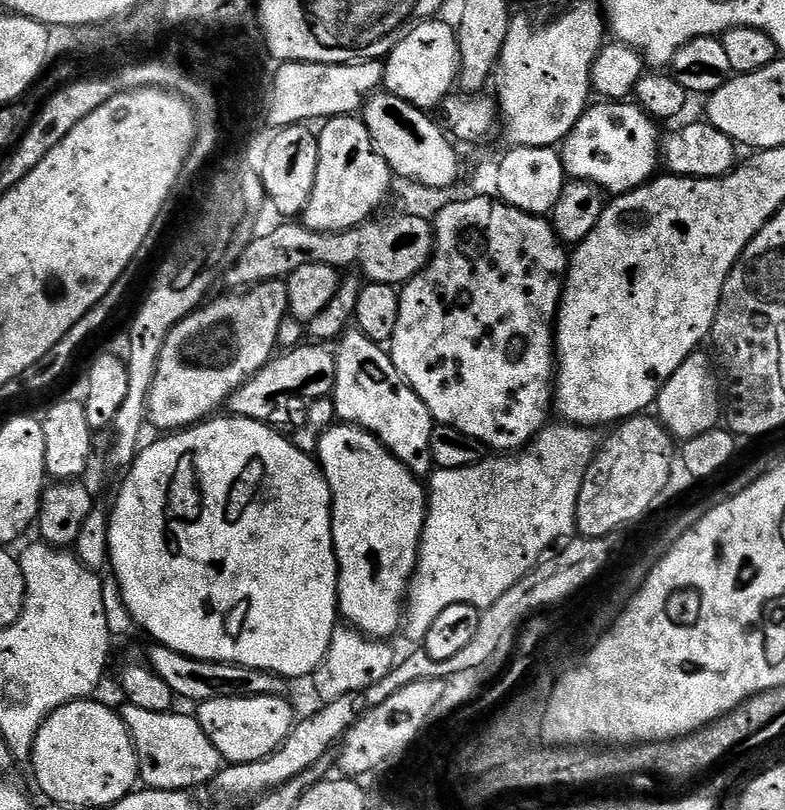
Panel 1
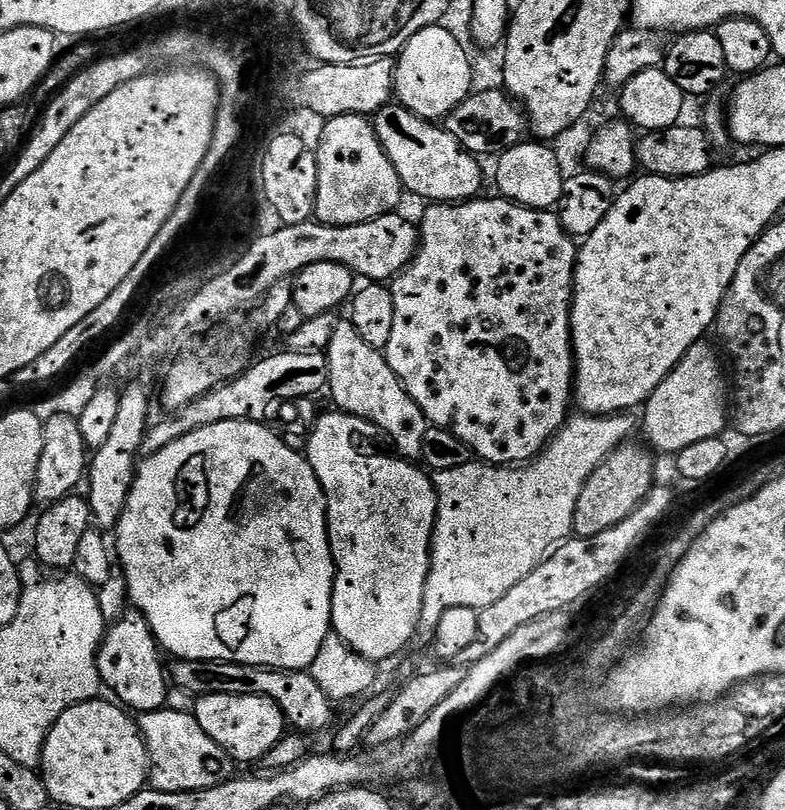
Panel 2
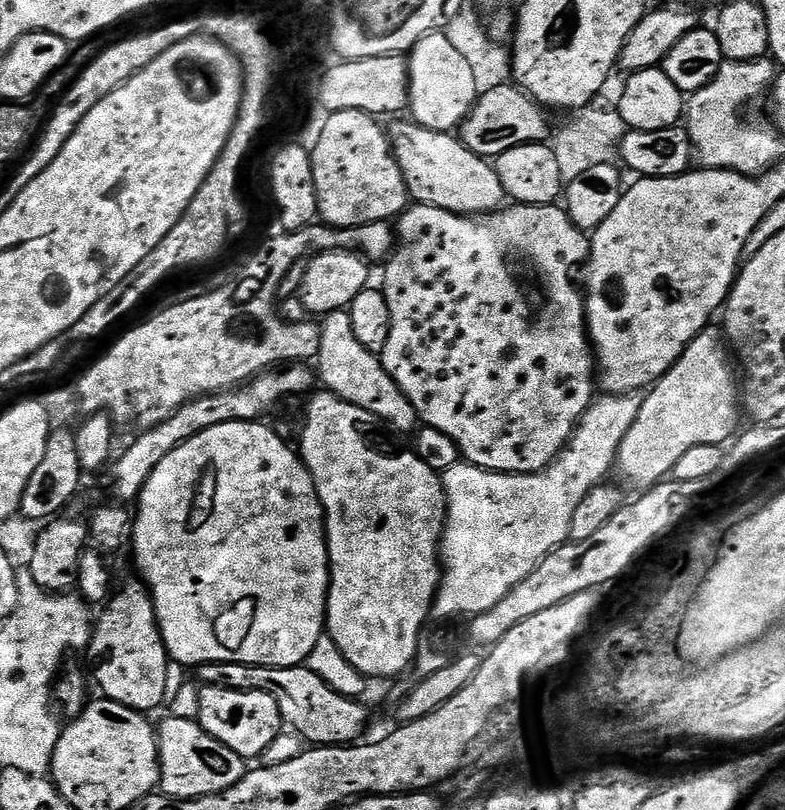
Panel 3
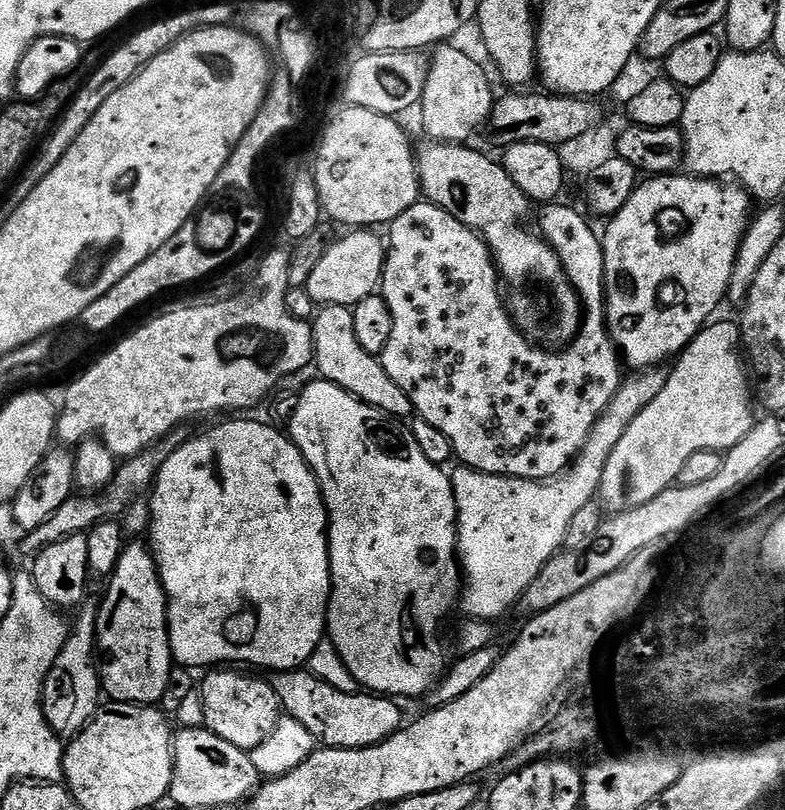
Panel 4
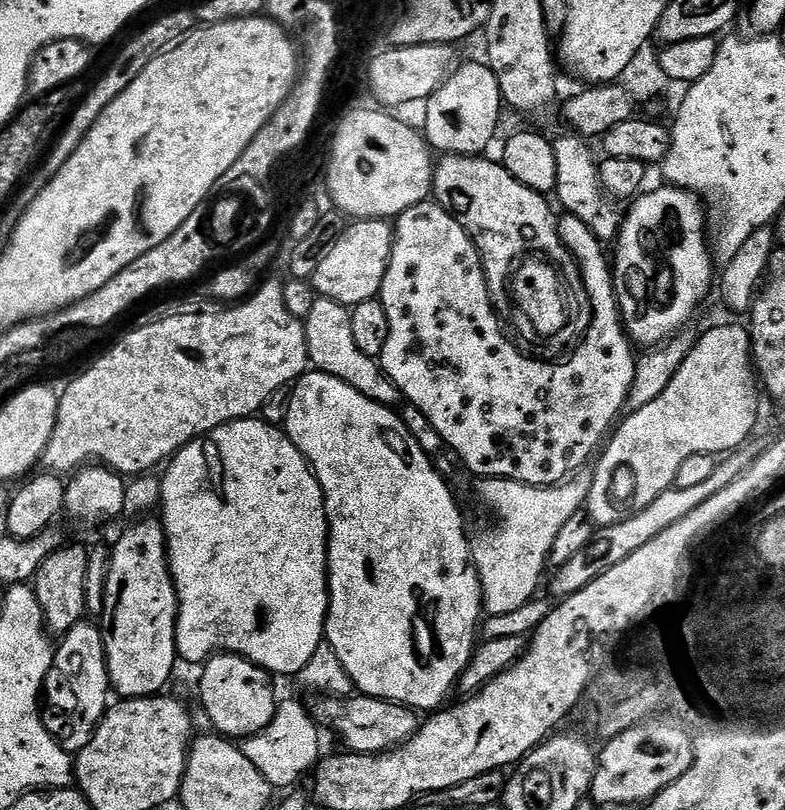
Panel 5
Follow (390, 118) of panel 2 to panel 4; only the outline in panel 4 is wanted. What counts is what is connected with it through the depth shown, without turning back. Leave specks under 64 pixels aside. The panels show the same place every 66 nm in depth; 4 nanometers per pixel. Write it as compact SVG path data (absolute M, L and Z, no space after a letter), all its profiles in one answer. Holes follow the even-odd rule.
M428 142L428 145L426 145L424 149L419 149L416 158L416 170L420 173L420 190L423 199L427 201L427 203L436 204L442 210L446 210L454 218L458 218L458 222L462 222L465 226L467 226L467 228L472 228L479 234L479 236L482 237L482 239L484 239L485 244L488 245L488 249L492 251L492 259L496 262L496 271L502 281L502 284L510 284L510 282L512 282L514 286L518 286L518 288L520 288L520 286L526 282L526 276L530 276L530 274L538 274L538 276L542 276L544 280L552 280L552 282L554 282L554 290L556 290L556 288L560 288L560 290L556 290L556 294L558 294L558 302L560 302L564 308L562 308L562 322L560 322L560 324L556 324L556 350L563 349L565 346L571 344L580 332L580 325L582 323L582 301L580 299L580 293L566 292L566 282L570 279L569 273L562 266L562 262L558 258L558 254L552 249L552 247L549 246L548 241L540 235L539 231L532 229L531 232L526 225L520 224L528 216L530 201L526 194L522 194L522 190L518 190L518 186L514 186L514 182L510 178L510 174L506 174L503 163L496 161L495 164L490 157L483 156L482 153L475 152L474 149L468 147L472 146L465 146L464 144L446 144L443 142Z

